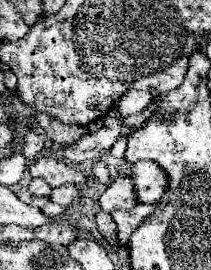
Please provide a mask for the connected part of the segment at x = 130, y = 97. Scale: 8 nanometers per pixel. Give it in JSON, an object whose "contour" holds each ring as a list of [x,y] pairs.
{"contour":[[[129,91],[123,95],[123,99],[119,99],[117,103],[117,111],[119,117],[131,117],[141,113],[149,103],[153,101],[153,95],[149,91]]]}

